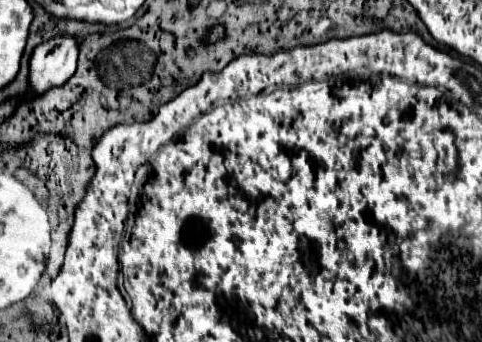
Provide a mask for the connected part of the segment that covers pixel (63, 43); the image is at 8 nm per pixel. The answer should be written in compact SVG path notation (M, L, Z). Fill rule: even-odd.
M59 35L35 47L29 73L31 95L41 95L47 89L65 83L75 73L77 55L79 37L71 35Z

